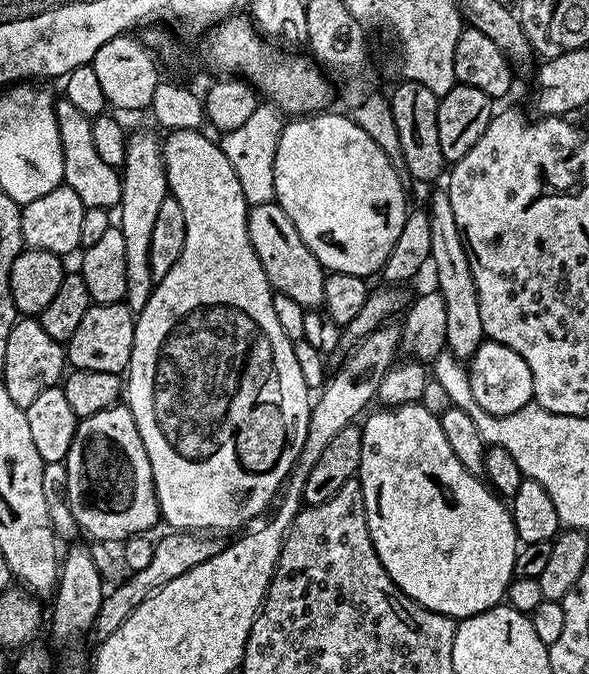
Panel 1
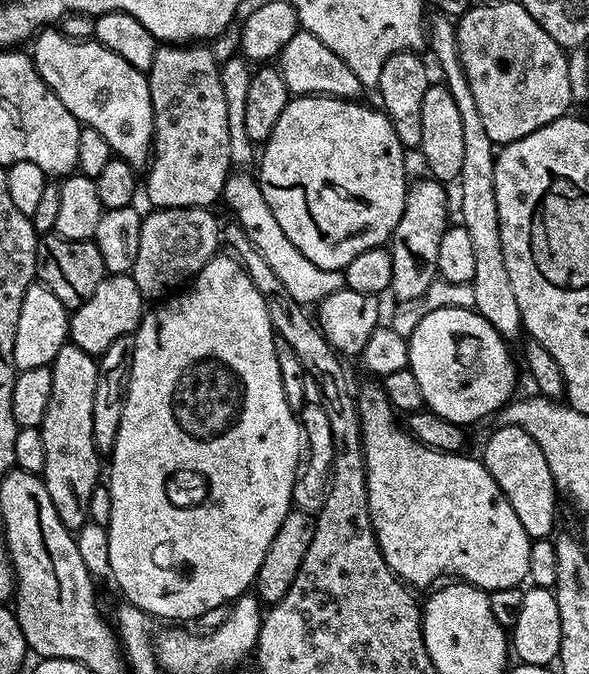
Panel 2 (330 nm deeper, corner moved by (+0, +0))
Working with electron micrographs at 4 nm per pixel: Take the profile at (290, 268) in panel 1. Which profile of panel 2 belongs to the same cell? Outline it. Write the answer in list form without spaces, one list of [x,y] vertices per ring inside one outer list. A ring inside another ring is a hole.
[[[383,390],[376,392],[376,404],[359,405],[358,423],[364,465],[368,471],[366,486],[370,518],[376,541],[390,570],[413,589],[431,589],[439,576],[473,584],[487,593],[523,585],[528,580],[530,546],[533,541],[526,530],[522,530],[522,522],[518,522],[502,490],[498,490],[498,482],[490,478],[479,459],[471,460],[468,454],[459,452],[434,450],[405,431],[401,425],[400,429],[396,419],[397,413]]]

